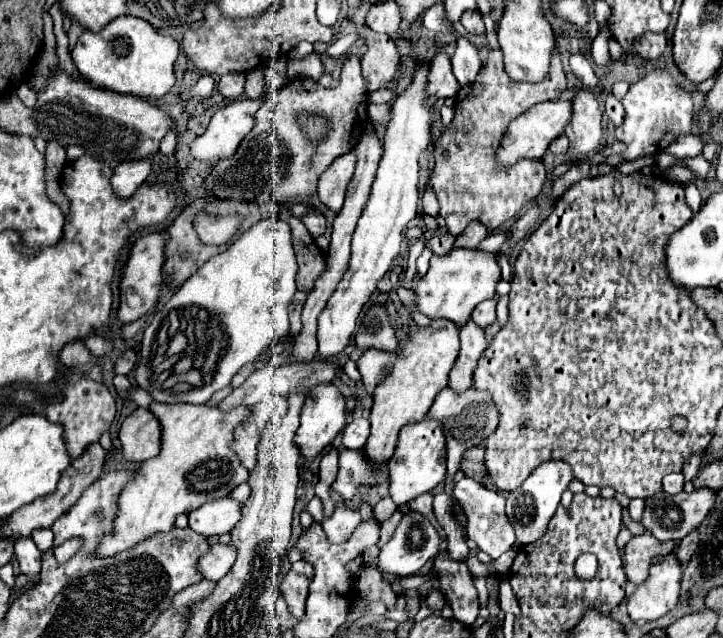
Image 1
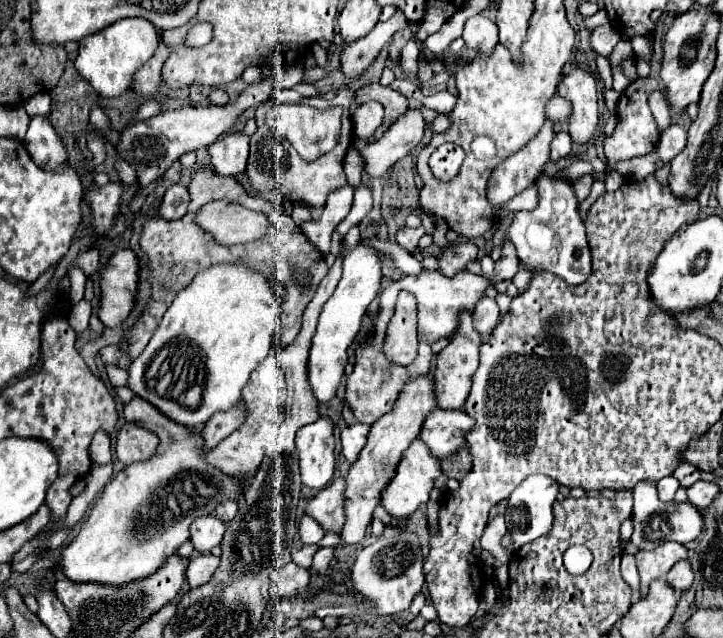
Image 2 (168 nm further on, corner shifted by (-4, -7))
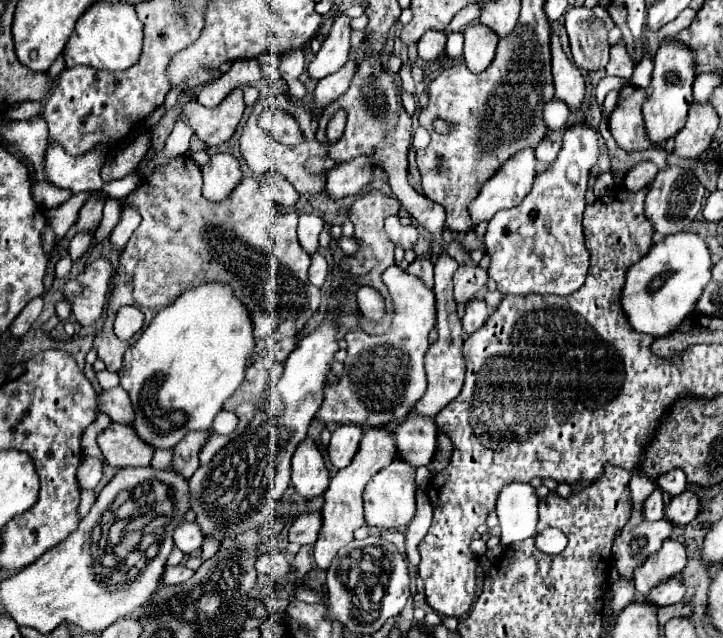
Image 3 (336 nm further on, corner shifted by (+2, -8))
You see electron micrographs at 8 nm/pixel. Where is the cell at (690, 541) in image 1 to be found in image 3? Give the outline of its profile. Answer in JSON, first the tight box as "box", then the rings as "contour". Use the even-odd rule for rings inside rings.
{"box":[646,576,686,606],"contour":[[[674,576],[674,578],[660,582],[656,588],[652,588],[646,600],[654,602],[656,606],[668,606],[668,604],[678,604],[684,598],[684,594],[686,594],[684,582],[678,576]]]}

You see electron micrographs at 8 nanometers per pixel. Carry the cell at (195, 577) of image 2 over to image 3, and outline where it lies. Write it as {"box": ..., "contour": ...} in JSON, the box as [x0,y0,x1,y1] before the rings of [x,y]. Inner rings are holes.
{"box":[164,564,194,584],"contour":[[[178,564],[178,566],[166,566],[164,582],[166,582],[166,584],[184,584],[184,582],[188,582],[192,576],[194,576],[194,570],[186,568],[184,564]]]}

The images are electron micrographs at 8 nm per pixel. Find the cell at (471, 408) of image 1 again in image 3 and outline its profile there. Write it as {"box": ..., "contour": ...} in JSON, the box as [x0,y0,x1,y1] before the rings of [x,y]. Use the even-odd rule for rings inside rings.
{"box":[396,416,438,466],"contour":[[[408,416],[396,430],[398,454],[414,466],[428,466],[438,446],[438,428],[424,416]]]}

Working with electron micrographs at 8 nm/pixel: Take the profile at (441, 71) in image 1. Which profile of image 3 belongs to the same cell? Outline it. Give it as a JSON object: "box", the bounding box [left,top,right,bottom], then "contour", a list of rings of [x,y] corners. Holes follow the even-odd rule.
{"box":[326,156,376,200],"contour":[[[356,156],[332,168],[326,176],[326,192],[330,198],[338,200],[360,192],[372,180],[372,172],[376,168],[372,162],[372,156]]]}

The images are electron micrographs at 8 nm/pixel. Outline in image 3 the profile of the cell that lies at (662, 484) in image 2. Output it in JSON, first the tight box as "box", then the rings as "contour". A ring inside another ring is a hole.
{"box":[644,488,664,520],"contour":[[[656,488],[648,500],[644,502],[644,516],[648,520],[660,520],[664,516],[664,502],[662,502],[662,488]]]}

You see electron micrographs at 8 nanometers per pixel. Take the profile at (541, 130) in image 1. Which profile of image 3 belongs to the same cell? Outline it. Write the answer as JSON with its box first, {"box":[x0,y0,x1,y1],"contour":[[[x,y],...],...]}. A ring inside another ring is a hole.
{"box":[470,148,536,226],"contour":[[[524,148],[482,186],[478,198],[470,204],[472,226],[490,220],[498,210],[514,208],[532,188],[536,176],[536,156],[532,148]]]}

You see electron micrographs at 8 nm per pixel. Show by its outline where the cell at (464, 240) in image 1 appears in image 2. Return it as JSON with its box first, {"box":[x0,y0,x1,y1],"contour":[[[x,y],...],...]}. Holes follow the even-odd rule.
{"box":[438,241,478,275],"contour":[[[470,241],[454,243],[438,255],[438,271],[442,271],[442,275],[456,275],[464,269],[466,263],[476,259],[476,253],[478,247]]]}

